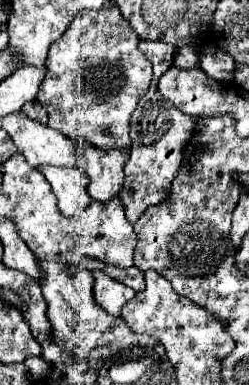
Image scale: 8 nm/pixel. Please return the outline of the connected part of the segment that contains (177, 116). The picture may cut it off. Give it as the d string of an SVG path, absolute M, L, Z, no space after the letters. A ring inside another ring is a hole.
M141 41L141 51L147 55L147 59L153 65L153 81L149 87L149 93L139 101L137 111L131 117L131 153L129 153L129 161L125 163L125 183L119 191L119 199L121 203L125 203L125 213L131 221L137 221L145 207L161 203L163 201L163 193L171 187L171 181L177 177L181 159L183 159L183 149L187 145L187 141L193 135L193 129L197 127L197 123L201 121L201 117L193 117L193 115L185 115L181 111L177 111L173 105L165 105L165 99L159 95L157 91L157 81L159 77L173 65L173 53L175 47L171 45L161 45L161 43L151 43L151 41Z

